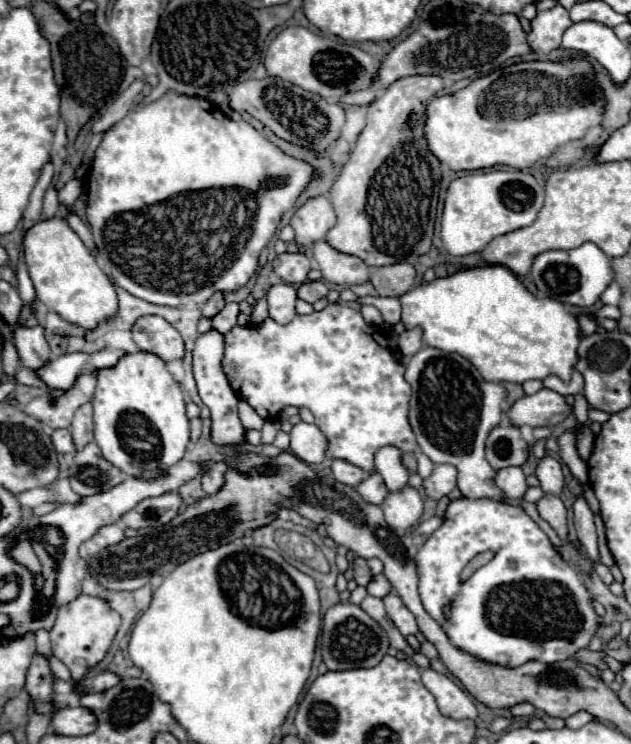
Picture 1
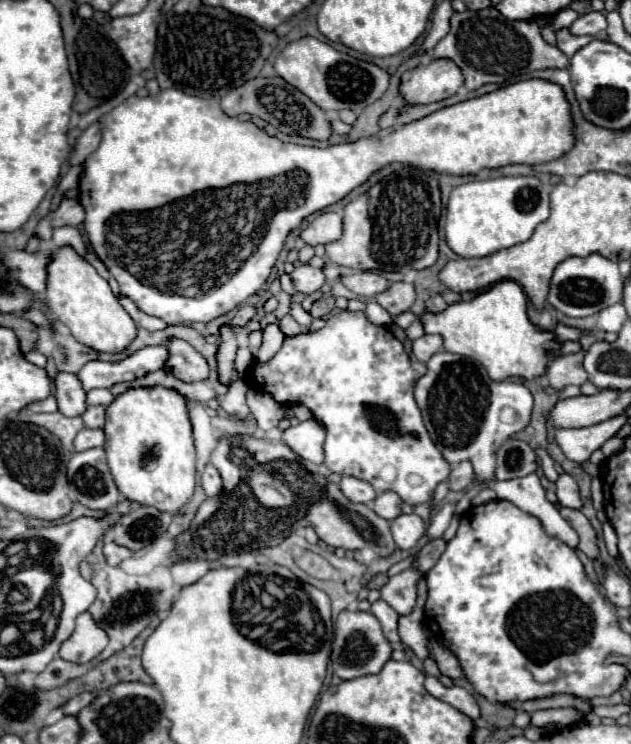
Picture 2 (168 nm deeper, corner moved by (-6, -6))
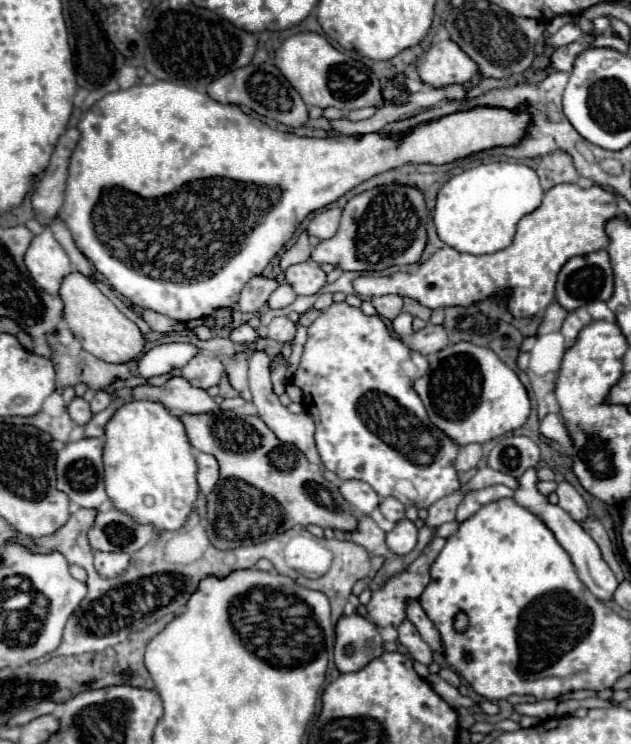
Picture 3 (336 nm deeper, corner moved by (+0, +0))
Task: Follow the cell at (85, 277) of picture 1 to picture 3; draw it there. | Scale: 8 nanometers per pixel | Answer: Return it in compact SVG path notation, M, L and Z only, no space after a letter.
M71 272L63 280L59 296L65 304L65 322L69 324L75 338L81 342L83 350L111 364L125 364L141 356L147 340L137 328L137 324L131 322L125 314L121 314L115 304L107 296L103 296L101 290L87 276Z

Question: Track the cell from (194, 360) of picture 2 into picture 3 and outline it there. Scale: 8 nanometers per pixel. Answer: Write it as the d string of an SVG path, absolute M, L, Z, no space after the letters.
M197 354L183 370L181 376L185 380L189 380L193 386L197 388L211 388L217 386L221 382L221 378L225 376L225 366L219 358L209 356L209 354Z

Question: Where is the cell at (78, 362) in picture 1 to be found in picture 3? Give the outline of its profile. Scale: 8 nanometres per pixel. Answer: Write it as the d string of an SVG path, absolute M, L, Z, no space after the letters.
M161 344L139 358L137 374L145 378L169 374L175 368L183 368L199 352L193 344Z

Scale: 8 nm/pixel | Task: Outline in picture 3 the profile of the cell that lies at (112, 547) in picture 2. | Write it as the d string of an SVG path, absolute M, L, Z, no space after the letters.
M97 552L95 554L95 568L99 576L113 578L127 572L131 556L125 552Z

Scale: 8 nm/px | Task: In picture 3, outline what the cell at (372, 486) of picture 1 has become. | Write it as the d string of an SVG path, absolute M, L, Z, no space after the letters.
M383 498L381 504L379 504L379 510L393 524L397 524L399 520L405 518L405 506L395 498Z

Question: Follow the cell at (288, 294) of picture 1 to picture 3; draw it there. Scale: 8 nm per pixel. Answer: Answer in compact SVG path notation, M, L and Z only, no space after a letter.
M279 316L279 318L271 320L271 324L267 326L267 334L269 334L269 338L273 338L281 344L293 344L295 334L297 334L297 326L289 318Z

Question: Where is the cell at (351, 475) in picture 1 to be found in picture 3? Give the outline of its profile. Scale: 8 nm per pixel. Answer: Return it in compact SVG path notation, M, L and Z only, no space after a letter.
M347 480L347 482L343 482L343 486L339 490L341 490L343 498L363 516L371 516L371 512L381 502L377 492L373 492L373 488L369 488L369 484L365 484L361 480Z

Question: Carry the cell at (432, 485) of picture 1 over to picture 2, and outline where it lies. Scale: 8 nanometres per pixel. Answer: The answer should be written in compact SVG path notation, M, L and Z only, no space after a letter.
M461 462L451 468L451 478L449 478L449 490L461 492L473 482L473 466L469 462Z

